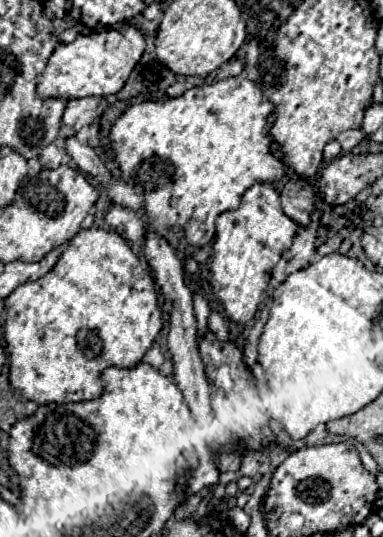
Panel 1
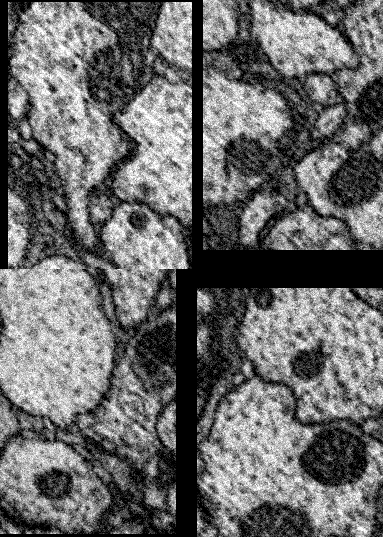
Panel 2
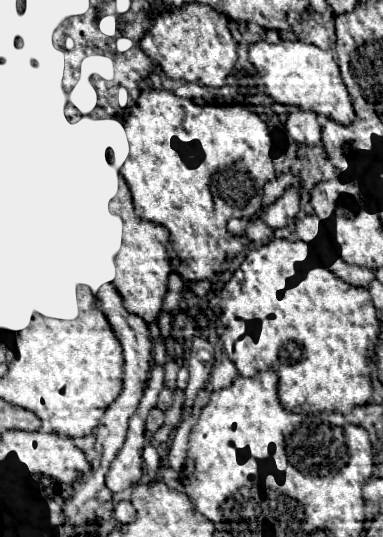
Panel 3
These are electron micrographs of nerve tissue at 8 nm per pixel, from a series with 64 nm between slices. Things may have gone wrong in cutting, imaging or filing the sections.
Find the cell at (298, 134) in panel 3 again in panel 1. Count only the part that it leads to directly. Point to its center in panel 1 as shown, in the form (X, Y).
(79, 113)

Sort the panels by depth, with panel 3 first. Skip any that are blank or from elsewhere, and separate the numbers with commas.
3, 1, 2

